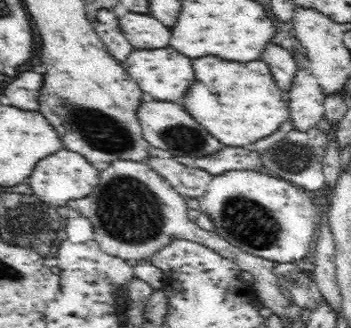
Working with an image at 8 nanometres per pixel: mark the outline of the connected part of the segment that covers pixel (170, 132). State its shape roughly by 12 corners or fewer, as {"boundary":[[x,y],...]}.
{"boundary":[[146,98],[136,118],[152,148],[196,158],[224,149],[180,103]]}

